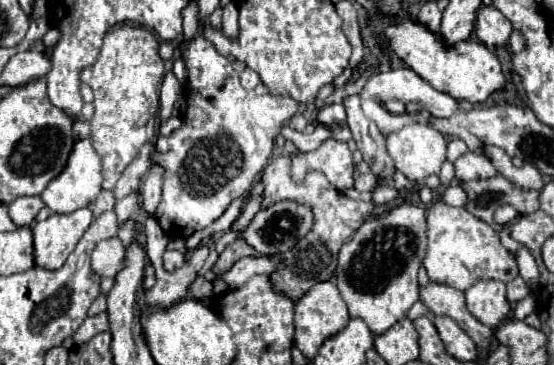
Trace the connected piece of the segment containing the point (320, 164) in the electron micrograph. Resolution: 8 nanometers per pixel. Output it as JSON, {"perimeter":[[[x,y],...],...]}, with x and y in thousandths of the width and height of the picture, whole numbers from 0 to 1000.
{"perimeter":[[[592,381],[570,414],[534,419],[527,430],[527,490],[542,501],[556,468],[578,468],[606,518],[639,507],[639,441],[625,392]]]}

